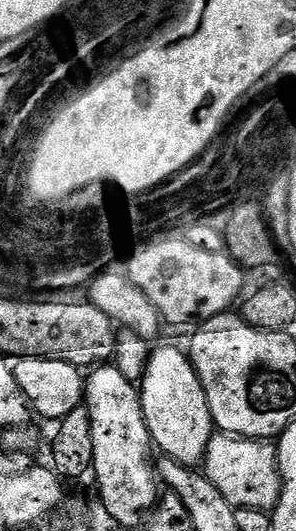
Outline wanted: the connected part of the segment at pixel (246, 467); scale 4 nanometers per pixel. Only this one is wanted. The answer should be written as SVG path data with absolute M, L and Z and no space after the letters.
M217 431L210 438L202 461L202 472L237 508L275 509L280 503L280 466L276 463L277 445L267 440L248 440Z

